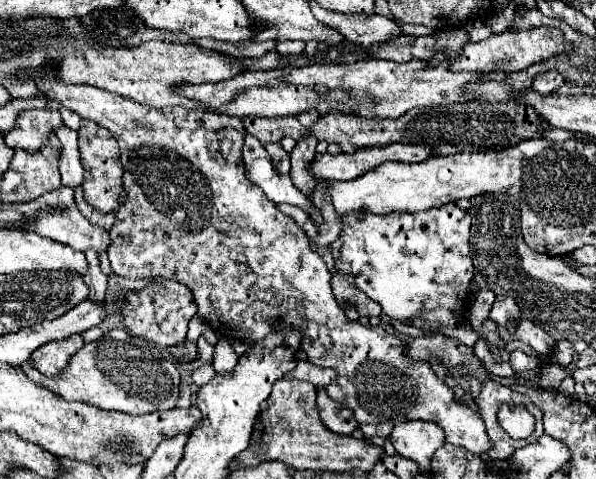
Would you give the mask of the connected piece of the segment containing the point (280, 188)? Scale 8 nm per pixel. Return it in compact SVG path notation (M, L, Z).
M253 135L245 137L243 145L243 157L245 157L245 167L247 167L247 177L263 189L267 199L273 203L289 203L301 207L315 225L321 225L321 213L315 211L311 199L307 199L303 193L299 193L289 179L283 179L277 169L273 167L265 147L259 143L259 139L253 139Z

